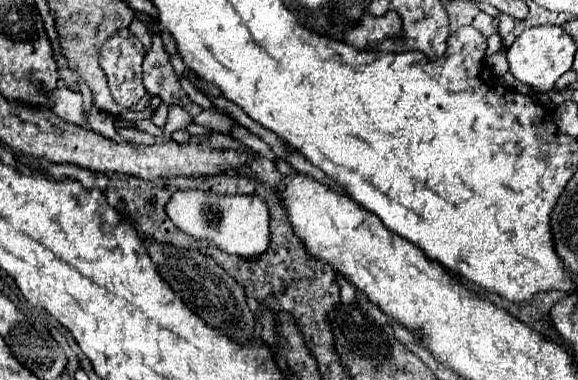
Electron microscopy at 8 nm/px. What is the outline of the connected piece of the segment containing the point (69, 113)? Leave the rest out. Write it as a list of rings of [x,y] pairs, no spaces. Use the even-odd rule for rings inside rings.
[[[68,87],[46,91],[48,101],[52,103],[52,111],[76,125],[84,125],[84,111],[82,111],[82,95]]]

